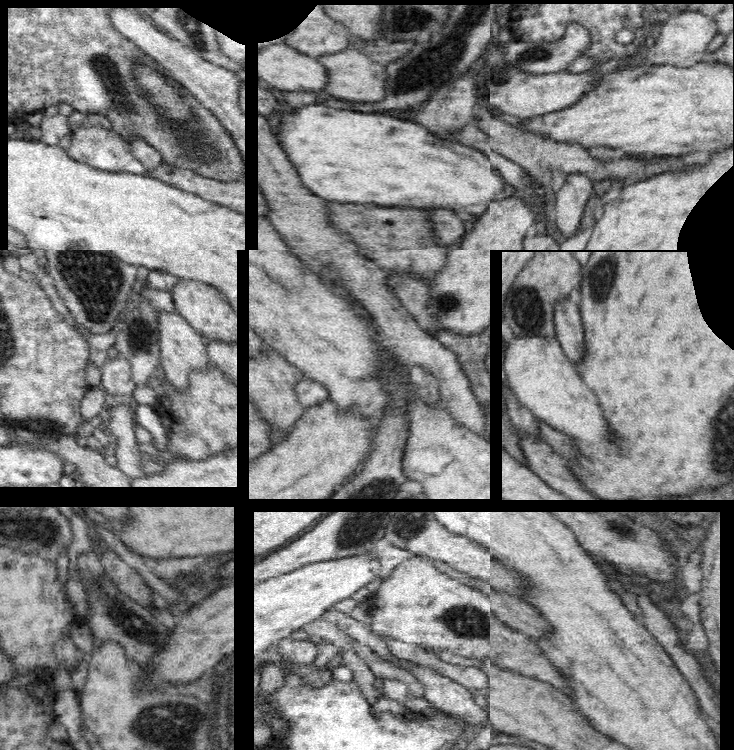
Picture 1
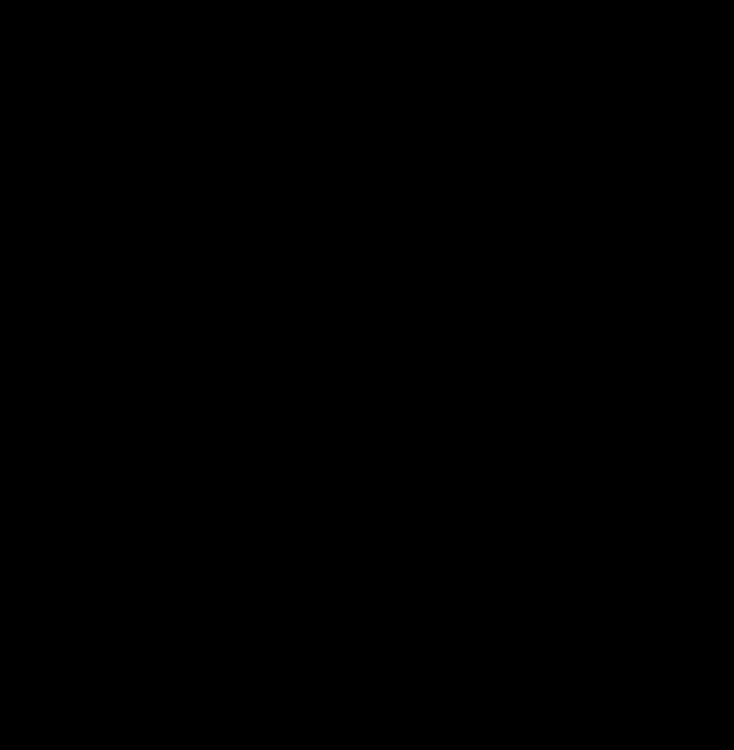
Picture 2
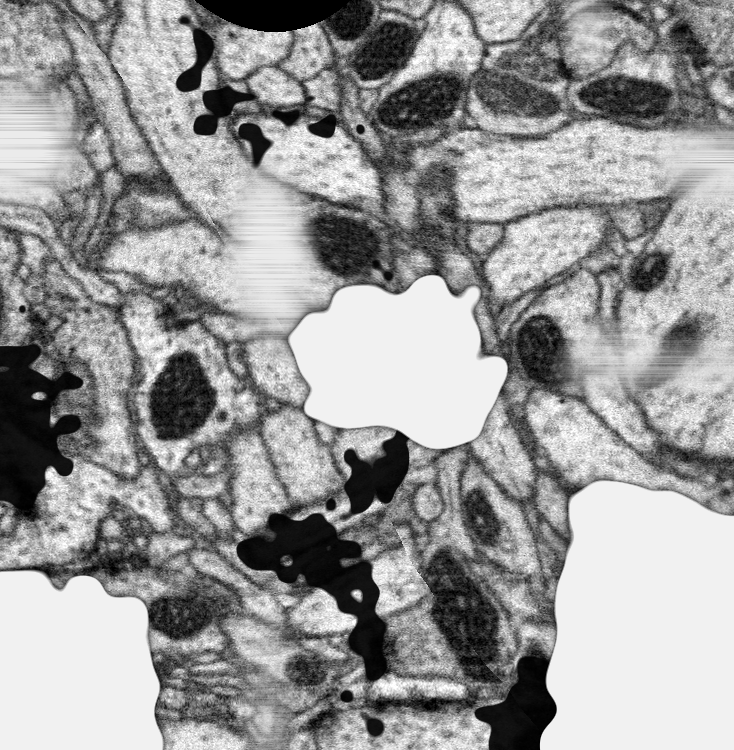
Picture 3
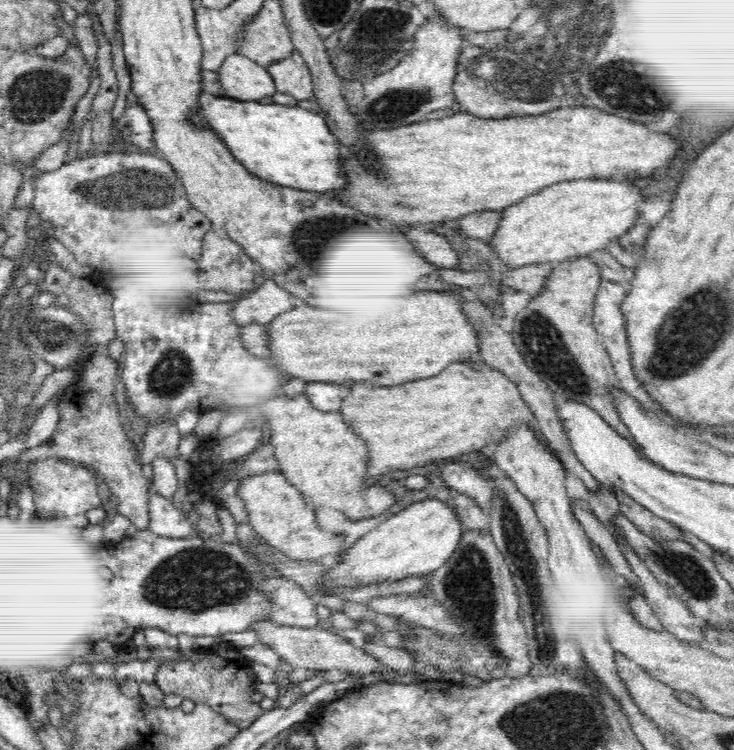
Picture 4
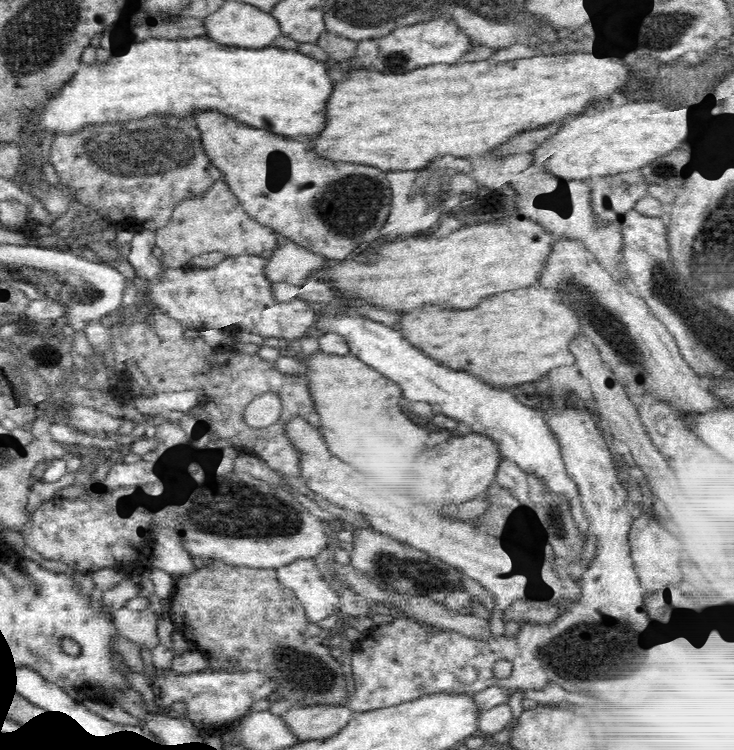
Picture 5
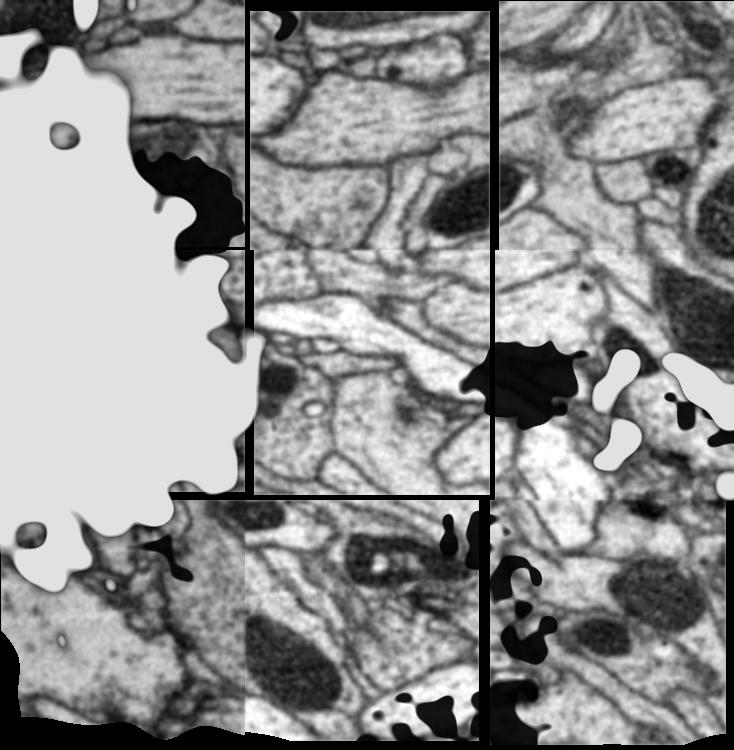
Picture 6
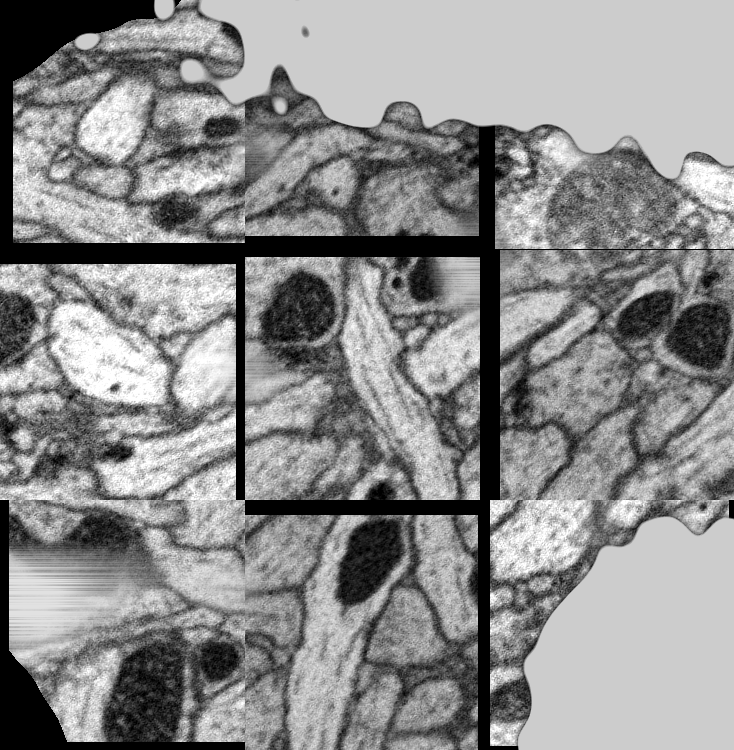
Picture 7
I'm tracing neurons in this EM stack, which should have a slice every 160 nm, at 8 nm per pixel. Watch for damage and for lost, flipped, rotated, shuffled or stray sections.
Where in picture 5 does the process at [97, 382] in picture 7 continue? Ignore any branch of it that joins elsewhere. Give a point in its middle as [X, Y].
[522, 433]

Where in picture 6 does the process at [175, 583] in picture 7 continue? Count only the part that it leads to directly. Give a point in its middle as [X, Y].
[570, 193]

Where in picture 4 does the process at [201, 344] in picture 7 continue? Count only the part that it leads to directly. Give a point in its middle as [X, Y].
[417, 541]

